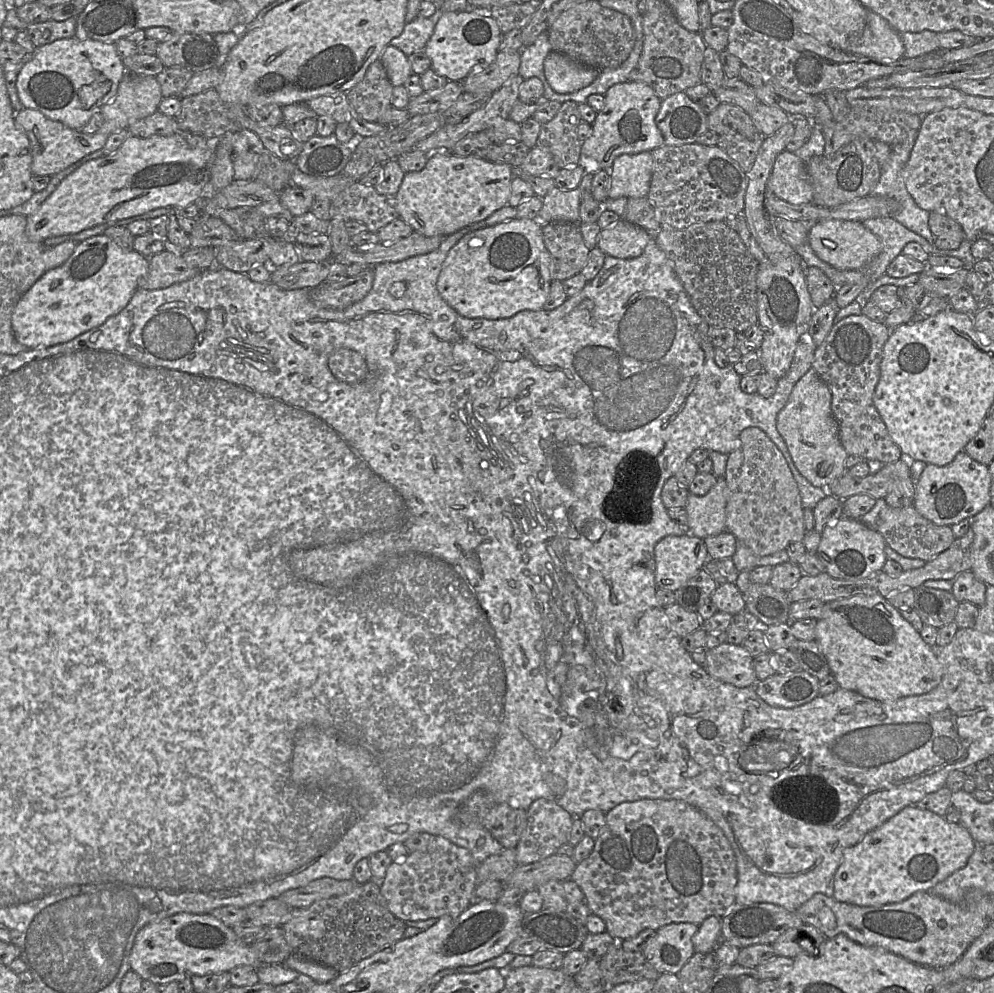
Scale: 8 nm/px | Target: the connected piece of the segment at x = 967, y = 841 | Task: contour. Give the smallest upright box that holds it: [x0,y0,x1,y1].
[832,805,974,906]

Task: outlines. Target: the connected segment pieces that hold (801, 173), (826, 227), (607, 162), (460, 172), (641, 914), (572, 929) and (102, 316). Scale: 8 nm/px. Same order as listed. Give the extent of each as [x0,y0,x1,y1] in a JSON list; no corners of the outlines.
[[767,149,813,203],[808,219,881,270],[581,81,664,170],[395,151,514,236],[571,799,738,941],[505,908,588,956],[12,235,149,348]]

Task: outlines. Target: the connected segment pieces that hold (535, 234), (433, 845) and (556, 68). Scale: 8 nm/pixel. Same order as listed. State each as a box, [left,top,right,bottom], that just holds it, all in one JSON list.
[[438,218,553,319],[380,835,476,921],[544,50,599,94]]

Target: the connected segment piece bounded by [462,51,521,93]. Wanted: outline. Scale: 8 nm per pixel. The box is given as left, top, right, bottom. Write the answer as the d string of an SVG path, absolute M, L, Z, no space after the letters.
M498 51L495 60L484 70L471 73L462 81L464 92L493 93L519 74L521 51Z

